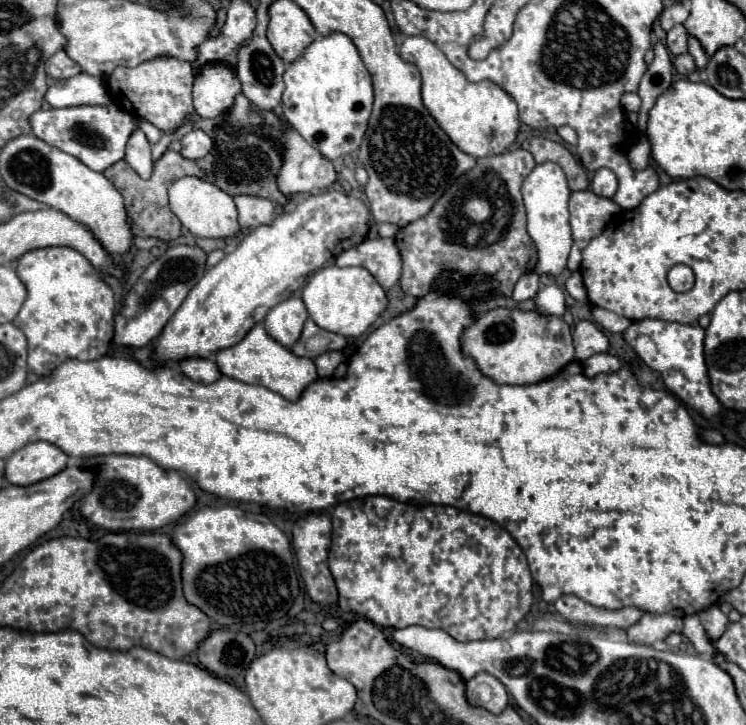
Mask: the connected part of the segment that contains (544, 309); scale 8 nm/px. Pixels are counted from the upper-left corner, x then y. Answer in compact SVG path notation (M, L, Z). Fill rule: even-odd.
M555 285L541 287L539 293L535 295L535 301L537 301L537 311L545 315L563 315L565 313L565 295Z

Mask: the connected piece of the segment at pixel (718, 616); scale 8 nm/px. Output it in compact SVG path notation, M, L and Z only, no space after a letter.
M717 605L701 611L701 613L699 613L699 619L701 619L701 623L703 623L703 627L705 627L705 631L707 631L707 635L709 635L711 639L717 639L717 637L725 631L725 627L727 627L727 623L729 623L727 615L723 615Z

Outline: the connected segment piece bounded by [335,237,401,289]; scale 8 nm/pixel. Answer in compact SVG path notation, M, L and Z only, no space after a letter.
M365 239L335 259L337 267L365 267L383 289L391 289L401 275L401 255L393 239Z

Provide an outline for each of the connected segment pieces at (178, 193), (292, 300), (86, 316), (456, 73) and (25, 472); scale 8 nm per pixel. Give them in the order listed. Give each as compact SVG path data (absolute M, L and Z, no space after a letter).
M183 177L177 179L169 187L169 207L181 221L185 229L189 229L195 237L213 237L213 239L229 239L235 237L241 227L237 221L237 207L233 203L233 197L223 193L213 183L201 181L197 177Z
M289 297L287 301L275 305L265 317L267 333L285 347L293 347L299 341L303 323L309 317L301 297Z
M45 247L45 249L29 251L19 259L17 275L27 287L27 301L23 303L13 323L27 337L29 343L27 363L33 373L49 375L65 359L89 361L89 359L99 359L107 353L113 339L113 311L115 311L113 291L79 251L71 247Z
M407 37L399 49L403 61L417 65L423 79L423 105L435 117L449 139L467 155L479 159L507 151L519 131L519 115L513 97L493 81L469 83L465 75L425 37Z
M35 441L7 459L5 479L13 485L31 485L59 473L67 461L69 457L53 443Z

